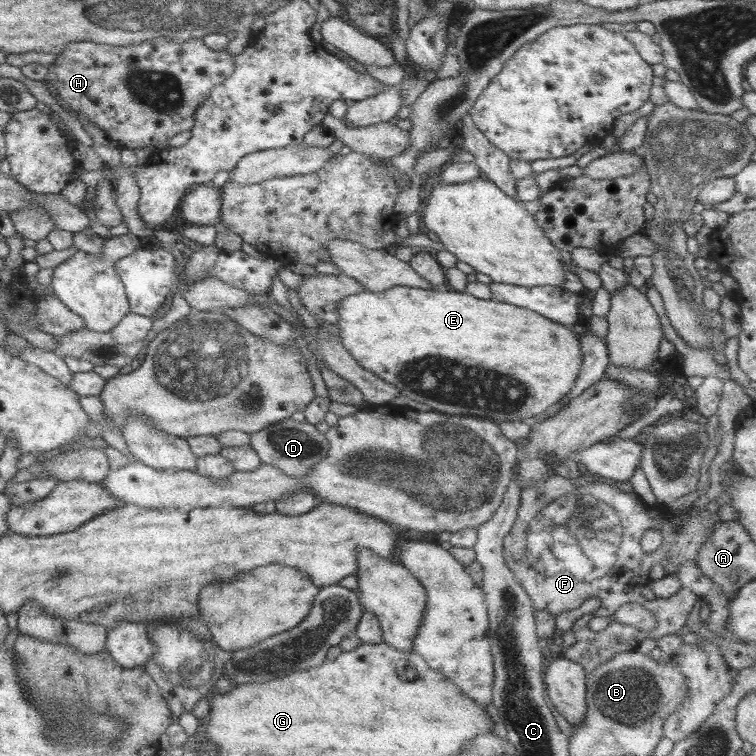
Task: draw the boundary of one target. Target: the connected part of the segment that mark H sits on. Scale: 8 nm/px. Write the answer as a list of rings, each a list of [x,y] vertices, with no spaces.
[[[167,37],[153,38],[152,40],[145,40],[140,44],[116,45],[111,44],[98,44],[92,41],[70,42],[66,48],[56,55],[56,60],[48,65],[49,71],[47,80],[52,82],[53,87],[56,89],[57,96],[63,102],[68,110],[76,114],[78,118],[84,116],[86,120],[93,122],[96,126],[106,132],[112,144],[116,144],[121,148],[142,148],[148,152],[160,148],[166,148],[168,140],[179,132],[184,130],[192,130],[195,125],[195,112],[199,106],[208,99],[210,92],[216,86],[220,86],[224,80],[234,72],[235,57],[230,55],[226,49],[222,51],[212,50],[208,45],[203,43],[201,38],[191,38],[187,41],[178,41],[168,39]]]

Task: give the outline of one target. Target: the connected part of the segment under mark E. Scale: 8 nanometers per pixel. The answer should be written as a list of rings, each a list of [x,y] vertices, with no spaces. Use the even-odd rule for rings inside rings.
[[[393,287],[384,292],[365,291],[342,299],[338,305],[338,323],[336,323],[344,349],[360,364],[361,368],[368,370],[395,386],[402,395],[410,400],[428,404],[431,410],[444,414],[458,416],[480,416],[494,422],[525,421],[532,422],[540,418],[552,406],[571,392],[579,375],[582,363],[580,341],[576,333],[569,327],[556,324],[536,314],[527,308],[514,307],[512,304],[502,304],[492,300],[481,300],[470,294],[460,292],[436,292],[434,289],[411,287]]]

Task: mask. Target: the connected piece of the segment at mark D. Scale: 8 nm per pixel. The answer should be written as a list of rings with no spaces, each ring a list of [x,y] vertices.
[[[291,418],[249,436],[249,445],[257,452],[262,463],[276,467],[285,475],[296,479],[306,476],[329,452],[329,444],[324,433],[320,433],[312,424],[296,422]]]

